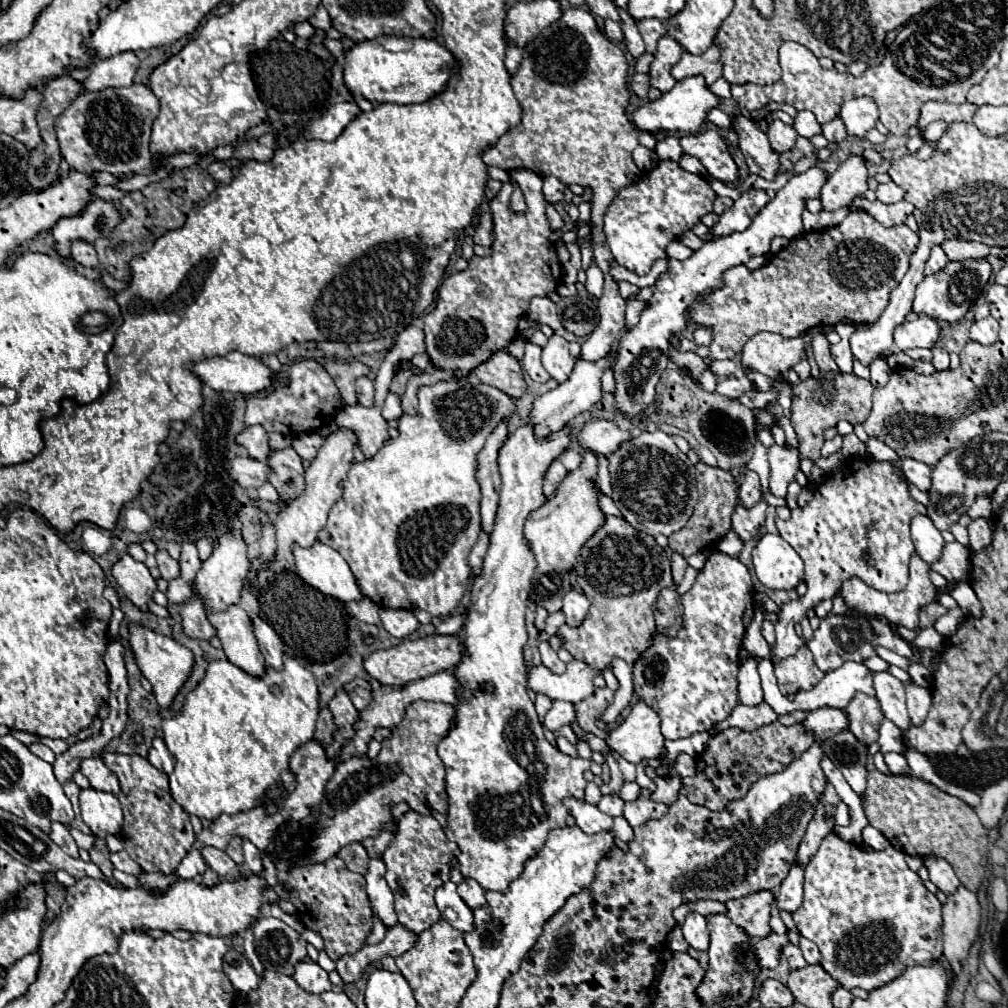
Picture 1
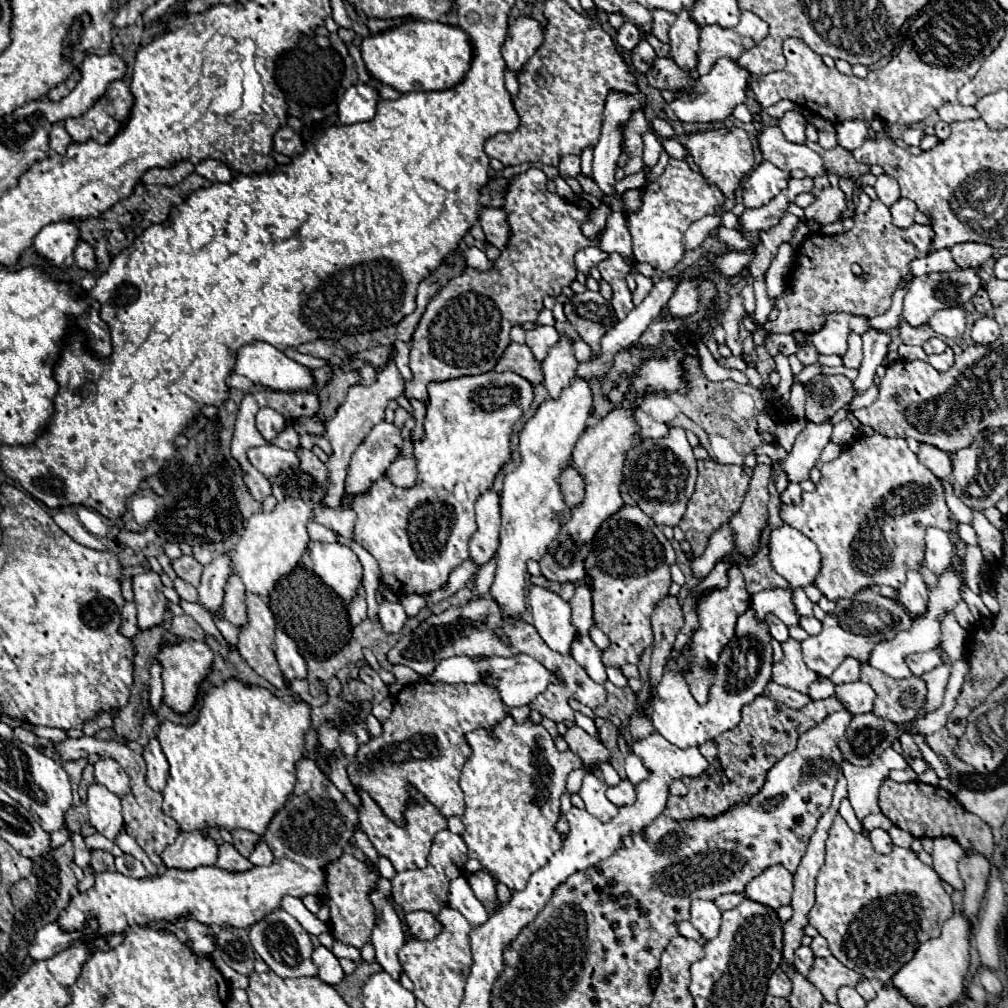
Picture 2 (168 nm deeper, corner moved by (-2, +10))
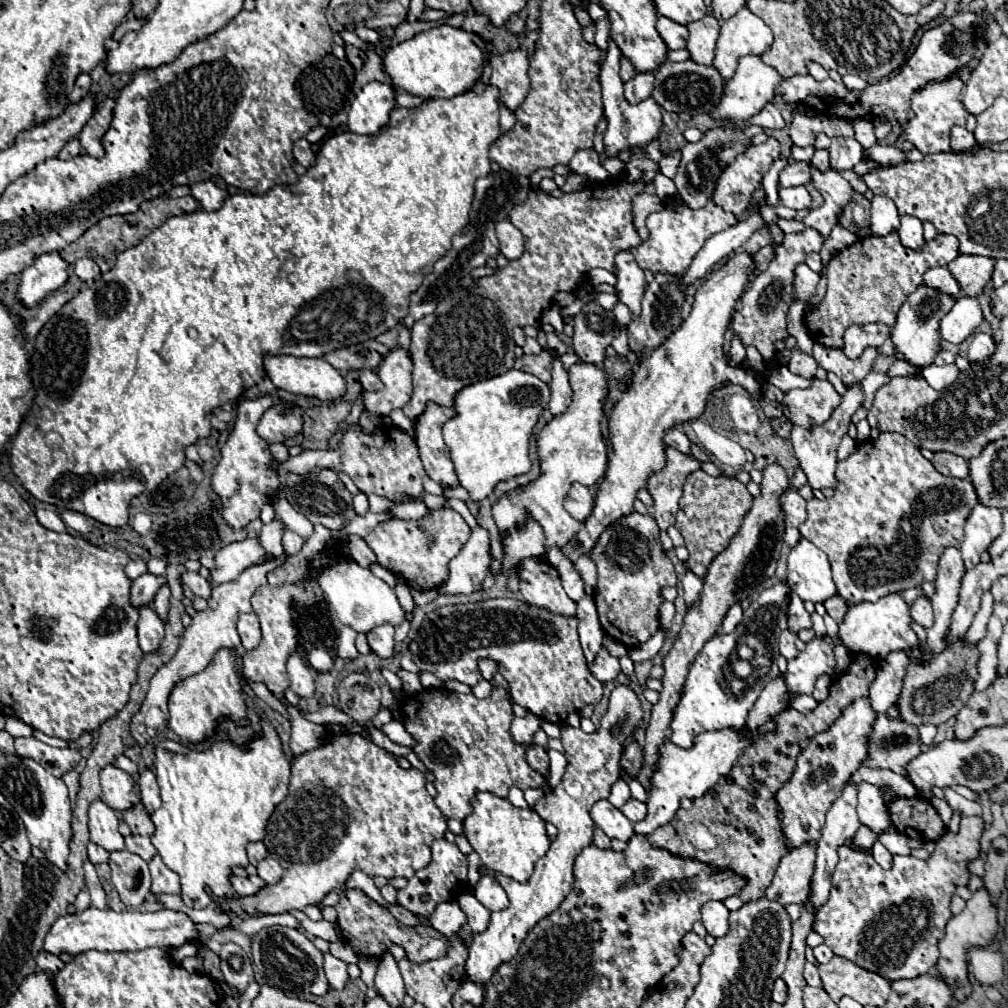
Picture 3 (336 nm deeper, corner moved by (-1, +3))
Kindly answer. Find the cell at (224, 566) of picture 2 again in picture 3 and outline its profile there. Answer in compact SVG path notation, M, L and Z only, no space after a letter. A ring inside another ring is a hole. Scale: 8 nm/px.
M244 539L222 547L216 555L216 565L210 569L210 585L218 587L224 581L238 577L246 567L264 561L264 549L258 545L258 539Z

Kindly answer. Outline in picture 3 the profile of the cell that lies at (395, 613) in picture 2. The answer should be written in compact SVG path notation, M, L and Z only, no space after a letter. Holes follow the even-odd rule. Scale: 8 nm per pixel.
M384 623L384 625L378 625L372 631L368 631L368 645L380 657L390 657L394 653L394 645L396 645L394 627Z

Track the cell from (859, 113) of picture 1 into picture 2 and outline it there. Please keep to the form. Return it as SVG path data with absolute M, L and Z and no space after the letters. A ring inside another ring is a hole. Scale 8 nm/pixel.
M845 120L843 124L837 124L837 142L847 152L853 152L859 148L867 138L867 120Z

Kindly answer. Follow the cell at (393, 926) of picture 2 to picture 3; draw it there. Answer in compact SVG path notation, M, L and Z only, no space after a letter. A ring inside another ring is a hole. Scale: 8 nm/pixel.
M384 951L382 957L380 957L380 965L378 965L378 971L376 971L376 979L374 979L374 985L378 989L378 993L392 1005L392 1007L398 1007L406 995L406 989L404 989L404 981L402 981L402 975L398 971L398 965L396 965L396 959L392 957L390 951Z

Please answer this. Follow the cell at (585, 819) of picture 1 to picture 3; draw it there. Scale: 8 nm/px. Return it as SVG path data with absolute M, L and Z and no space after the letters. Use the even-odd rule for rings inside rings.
M600 799L592 805L590 817L594 819L596 827L600 827L610 839L628 841L634 835L634 823L626 819L608 799Z

